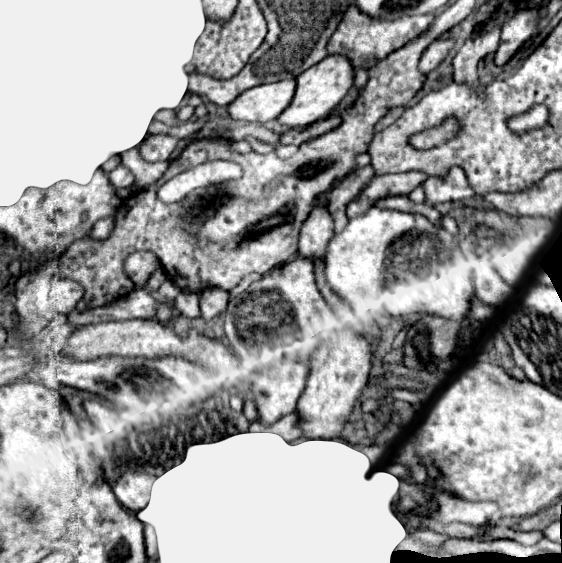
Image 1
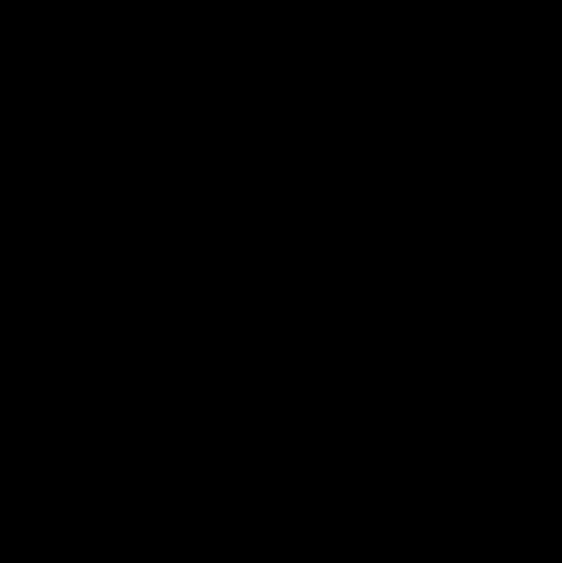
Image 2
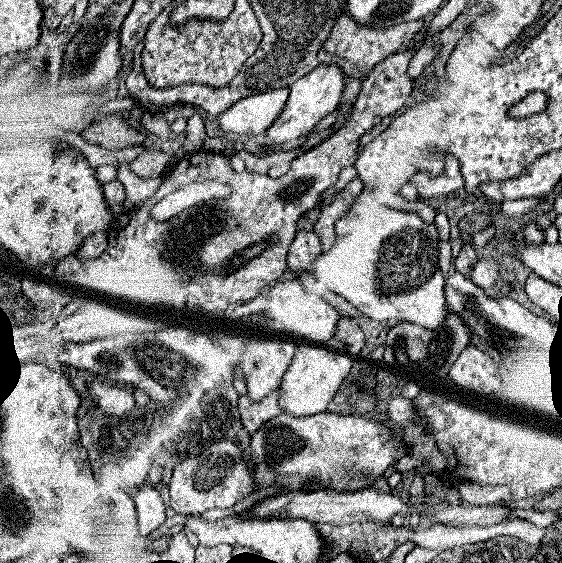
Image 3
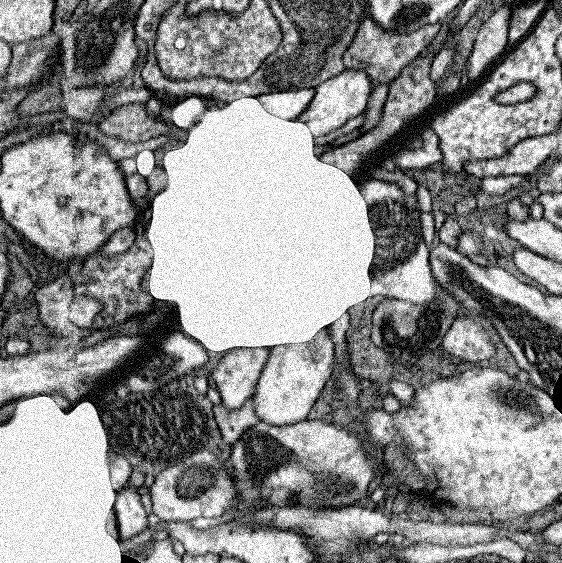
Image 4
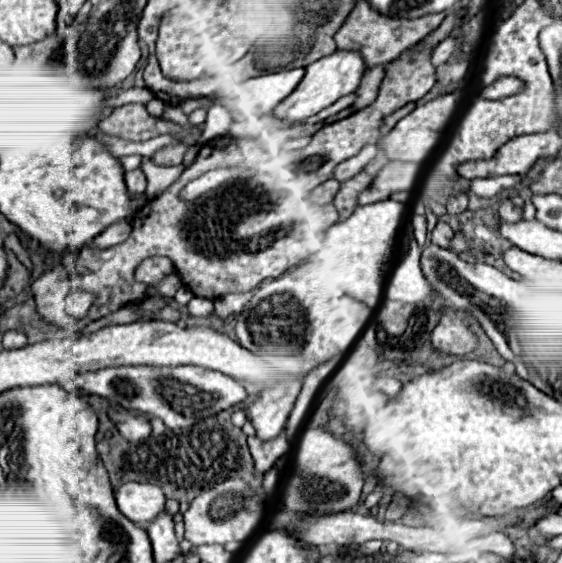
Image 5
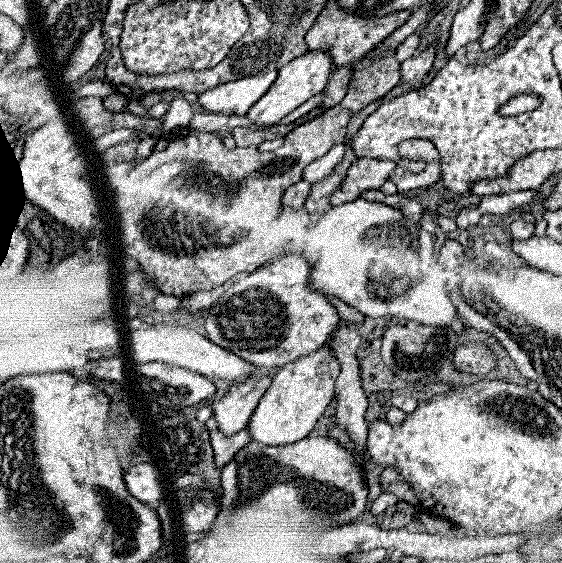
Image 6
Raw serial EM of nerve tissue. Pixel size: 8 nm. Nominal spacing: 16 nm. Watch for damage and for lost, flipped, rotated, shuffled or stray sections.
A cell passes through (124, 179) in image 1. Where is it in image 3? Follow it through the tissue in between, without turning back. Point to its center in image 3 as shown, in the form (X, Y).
(115, 194)

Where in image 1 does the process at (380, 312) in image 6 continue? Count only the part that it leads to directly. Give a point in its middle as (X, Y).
(391, 268)

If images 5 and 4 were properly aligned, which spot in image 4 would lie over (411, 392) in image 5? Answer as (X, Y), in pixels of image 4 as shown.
(423, 397)

